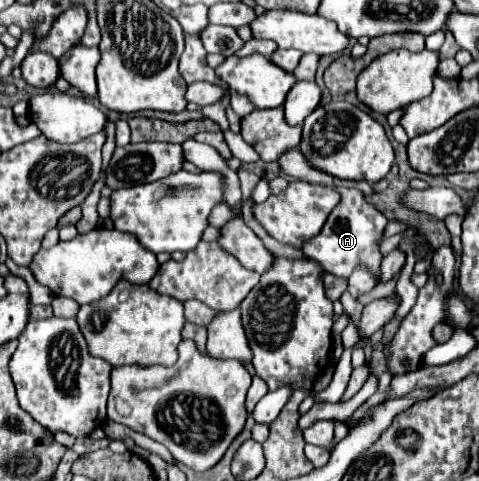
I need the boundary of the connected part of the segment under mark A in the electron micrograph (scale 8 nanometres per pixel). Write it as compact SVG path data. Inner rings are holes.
M339 189L339 193L343 195L343 203L335 207L327 223L323 225L321 233L315 235L311 243L305 243L301 251L305 253L305 257L317 261L323 267L323 271L335 277L347 279L355 267L363 265L369 269L369 273L379 283L381 281L381 261L383 261L381 241L383 241L383 233L387 227L387 217L375 207L371 207L371 203L367 203L359 191Z

